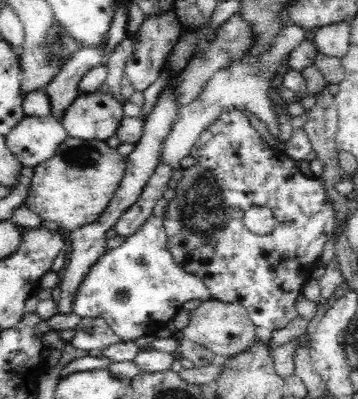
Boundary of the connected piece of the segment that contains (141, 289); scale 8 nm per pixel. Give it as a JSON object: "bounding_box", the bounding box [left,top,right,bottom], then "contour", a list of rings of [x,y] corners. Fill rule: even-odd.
{"bounding_box":[72,198,211,340],"contour":[[[161,198],[152,216],[124,242],[107,250],[79,285],[72,300],[72,310],[82,318],[102,318],[121,340],[137,340],[143,335],[155,333],[171,326],[177,311],[188,300],[207,301],[211,299],[203,280],[193,276],[175,263],[169,252],[167,231],[163,227],[168,201]]]}

